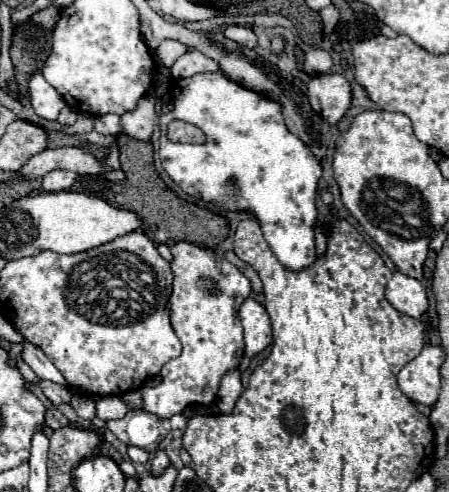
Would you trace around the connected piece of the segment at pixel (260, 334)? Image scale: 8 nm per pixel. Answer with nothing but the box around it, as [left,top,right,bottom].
[239,299,273,371]

